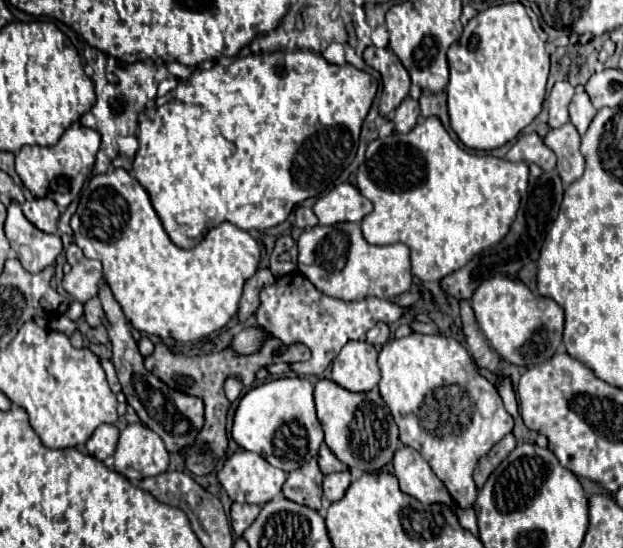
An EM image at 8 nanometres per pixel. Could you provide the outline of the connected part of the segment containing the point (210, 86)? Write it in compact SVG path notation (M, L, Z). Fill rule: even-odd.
M275 50L275 52L261 52L261 54L249 54L249 56L239 56L231 64L213 64L209 70L205 68L195 68L193 74L185 80L177 82L177 88L167 92L165 96L157 96L155 102L143 112L139 130L137 130L137 140L139 140L139 150L133 160L133 170L135 178L139 184L147 190L151 204L169 234L169 238L179 246L179 248L193 248L197 246L203 236L219 226L223 220L229 220L241 230L267 230L273 228L281 222L287 220L291 210L313 196L321 196L323 192L329 192L339 178L339 174L353 162L355 150L359 144L359 132L361 124L371 108L371 102L377 92L377 80L351 66L351 64L329 64L321 54L311 52L311 50Z

